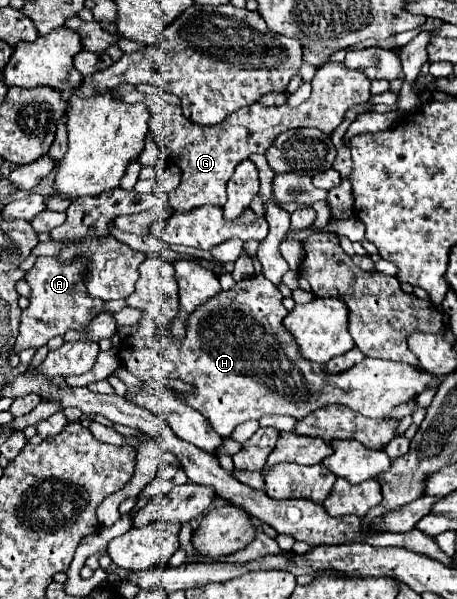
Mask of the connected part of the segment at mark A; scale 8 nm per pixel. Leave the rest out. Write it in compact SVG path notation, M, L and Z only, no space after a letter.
M38 257L36 265L26 273L26 281L32 289L30 295L30 307L22 311L20 319L20 335L16 339L16 353L28 349L28 347L42 347L52 337L64 335L70 327L86 327L84 323L90 323L100 313L100 307L104 301L90 299L86 295L86 287L82 283L82 261L78 263L58 263L58 259L46 259Z

